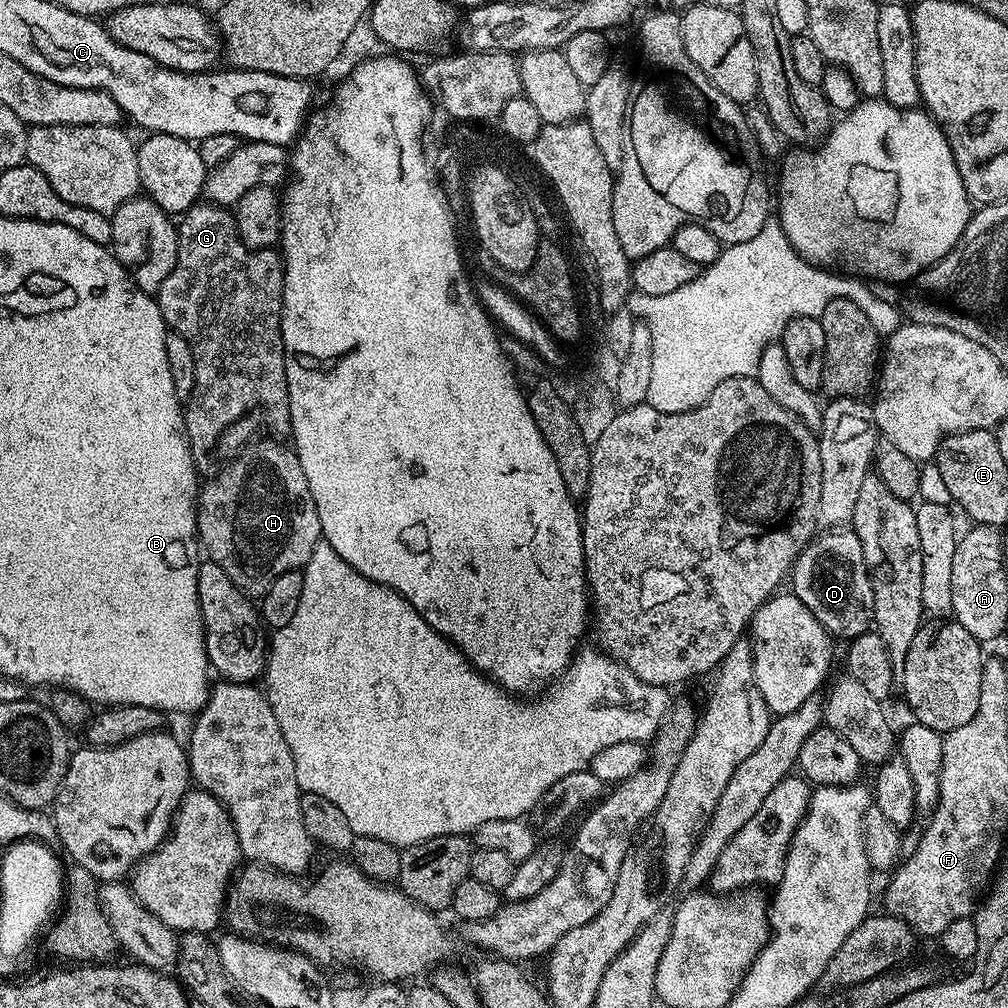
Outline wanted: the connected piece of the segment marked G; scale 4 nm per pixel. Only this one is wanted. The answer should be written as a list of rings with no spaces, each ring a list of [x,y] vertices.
[[[193,204],[179,217],[176,241],[176,265],[166,282],[162,282],[158,303],[165,324],[190,342],[190,354],[194,354],[196,381],[192,396],[183,405],[184,434],[192,447],[197,469],[204,470],[211,464],[219,465],[220,456],[231,457],[243,440],[251,441],[257,435],[255,432],[259,428],[284,434],[292,431],[285,350],[280,337],[284,262],[276,248],[248,248],[243,244],[236,229],[235,215],[223,204]]]

